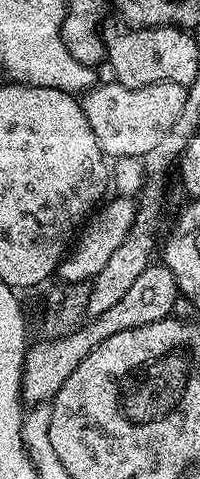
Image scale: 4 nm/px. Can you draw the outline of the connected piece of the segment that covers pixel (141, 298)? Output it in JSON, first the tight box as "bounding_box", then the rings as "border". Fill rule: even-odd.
{"bounding_box":[22,265,181,405],"border":[[[165,265],[147,267],[145,273],[141,273],[141,277],[137,277],[137,281],[133,281],[133,285],[126,291],[125,297],[121,297],[121,301],[117,301],[117,305],[113,305],[105,313],[94,316],[90,321],[84,322],[83,326],[79,330],[74,331],[69,337],[64,339],[44,338],[42,340],[43,343],[32,342],[28,346],[27,356],[23,362],[22,402],[27,405],[43,405],[54,399],[57,392],[61,389],[61,385],[65,385],[69,373],[73,373],[73,369],[77,369],[77,365],[81,365],[81,361],[85,361],[85,357],[89,357],[89,353],[93,349],[97,349],[97,345],[101,345],[101,341],[113,337],[113,333],[121,333],[125,329],[137,329],[141,325],[149,325],[150,323],[156,323],[168,318],[174,312],[171,310],[174,309],[175,302],[180,302],[180,299],[181,292],[177,285],[177,277],[173,277],[173,273],[169,268]]]}

